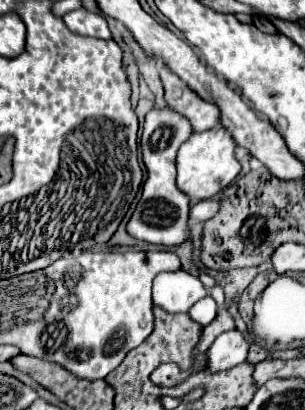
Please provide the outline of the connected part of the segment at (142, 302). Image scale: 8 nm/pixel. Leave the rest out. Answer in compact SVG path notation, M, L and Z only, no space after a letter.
M82 252L78 258L66 254L44 268L44 274L52 278L52 286L56 286L56 306L60 306L60 310L56 310L56 318L60 318L64 326L68 326L68 338L64 338L64 346L60 346L60 350L52 350L52 354L48 354L48 360L66 366L68 372L84 380L100 380L110 374L114 368L118 368L124 356L132 348L142 344L152 332L150 288L154 276L178 268L180 260L174 252Z

